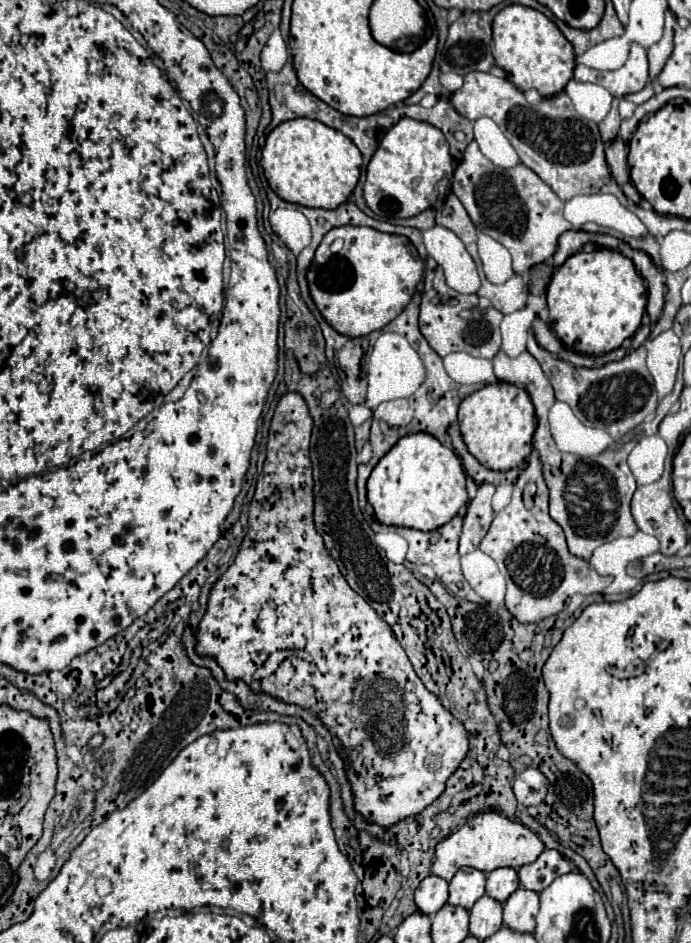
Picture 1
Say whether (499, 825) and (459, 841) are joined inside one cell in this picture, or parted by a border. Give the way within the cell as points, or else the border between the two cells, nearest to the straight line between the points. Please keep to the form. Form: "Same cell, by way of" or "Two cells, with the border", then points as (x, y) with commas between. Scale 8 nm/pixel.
Same cell, by way of (476, 835)

